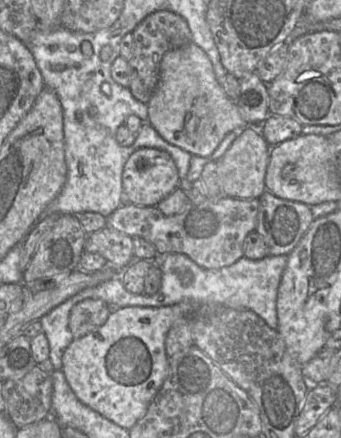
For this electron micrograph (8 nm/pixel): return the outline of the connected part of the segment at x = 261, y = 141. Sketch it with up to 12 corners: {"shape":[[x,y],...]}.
{"shape":[[257,127],[240,130],[217,160],[226,197],[266,191],[271,146]]}

